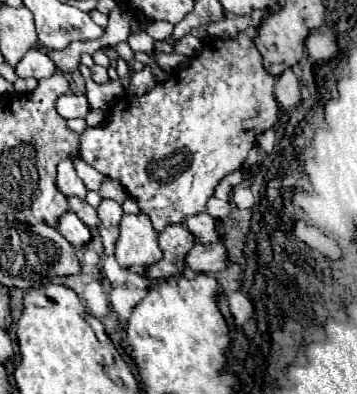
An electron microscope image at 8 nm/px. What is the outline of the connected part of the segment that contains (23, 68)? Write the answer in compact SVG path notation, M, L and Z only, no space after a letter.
M30 48L24 58L16 64L16 74L20 78L50 78L56 72L56 64L38 48Z

